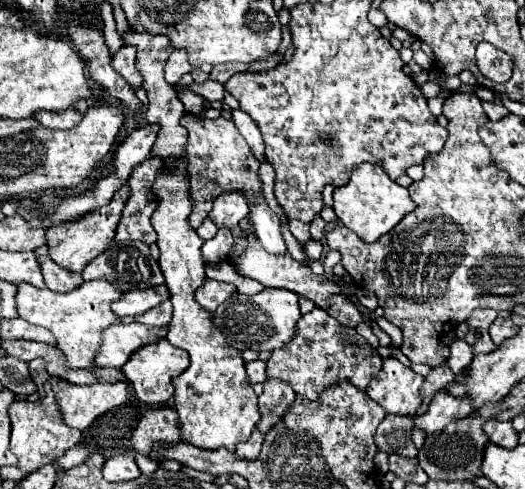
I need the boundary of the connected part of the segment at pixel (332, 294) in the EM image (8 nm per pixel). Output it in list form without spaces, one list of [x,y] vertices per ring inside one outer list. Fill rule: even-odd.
[[[248,238],[248,246],[242,254],[230,254],[230,262],[234,264],[234,268],[238,270],[240,276],[244,278],[252,278],[258,280],[260,284],[268,286],[268,288],[284,288],[290,292],[296,292],[308,300],[312,300],[318,308],[326,310],[332,318],[336,318],[340,324],[356,328],[360,322],[366,322],[372,326],[372,330],[380,330],[374,320],[366,318],[356,306],[354,302],[342,292],[342,288],[338,284],[334,284],[332,280],[324,278],[324,276],[316,276],[308,264],[300,264],[296,262],[288,252],[286,254],[270,254],[264,250],[264,246],[258,242],[258,238]]]

